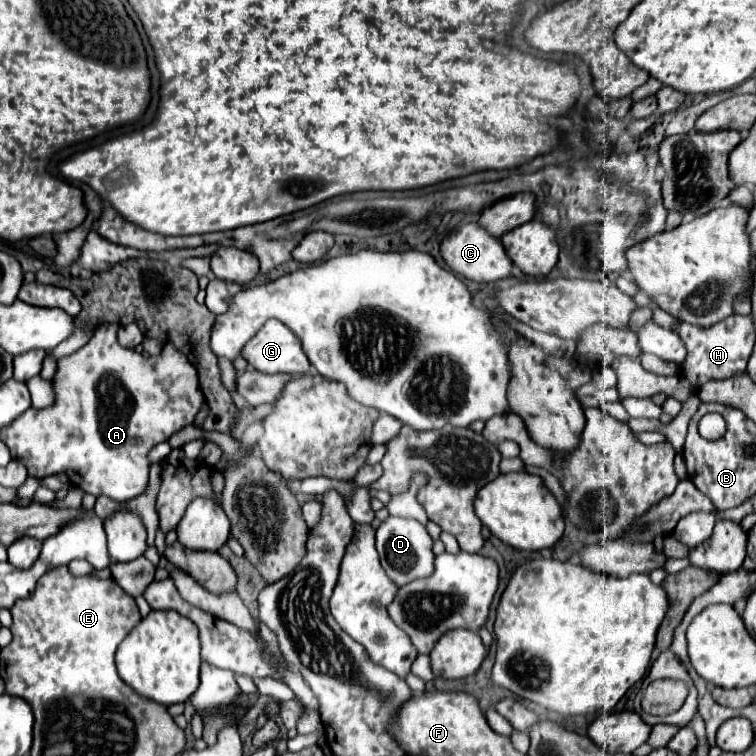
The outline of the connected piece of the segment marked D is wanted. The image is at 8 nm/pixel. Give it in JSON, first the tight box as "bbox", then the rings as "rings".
{"bbox":[376,516,434,586],"rings":[[[388,516],[376,530],[376,550],[380,554],[382,568],[398,586],[408,584],[408,580],[416,580],[418,576],[430,576],[430,572],[434,572],[432,538],[418,520]]]}

